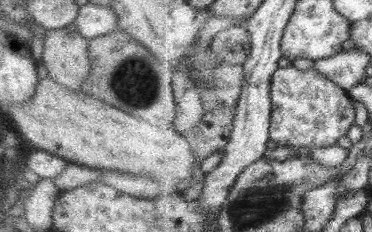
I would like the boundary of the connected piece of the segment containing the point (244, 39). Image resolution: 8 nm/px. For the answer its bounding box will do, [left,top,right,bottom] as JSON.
[212,26,252,65]

